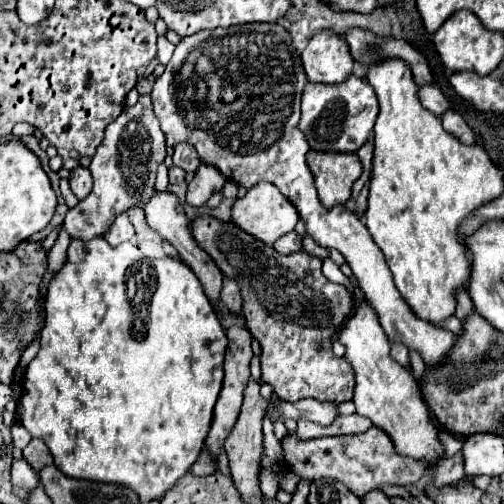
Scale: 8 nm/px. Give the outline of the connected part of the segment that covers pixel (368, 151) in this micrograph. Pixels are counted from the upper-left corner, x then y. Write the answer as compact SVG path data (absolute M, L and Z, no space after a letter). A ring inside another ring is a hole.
M367 141L367 143L357 151L357 157L359 157L361 163L363 163L363 173L369 177L369 173L371 173L371 161L373 161L373 143Z

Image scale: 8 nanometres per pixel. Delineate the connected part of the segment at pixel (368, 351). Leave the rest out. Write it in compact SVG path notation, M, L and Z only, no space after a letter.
M365 297L357 301L353 315L337 333L337 341L345 347L345 359L355 371L353 403L357 407L357 413L369 417L377 427L387 431L395 443L395 449L401 455L427 459L429 465L435 465L443 455L443 447L437 439L437 423L431 417L427 403L423 401L421 389L413 373L391 359L389 339L385 337L377 311Z

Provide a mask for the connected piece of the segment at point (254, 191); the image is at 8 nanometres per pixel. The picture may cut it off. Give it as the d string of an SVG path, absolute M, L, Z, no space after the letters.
M261 181L255 187L251 187L243 199L235 201L233 221L247 233L253 233L253 237L261 239L263 243L273 245L281 235L295 229L295 225L299 221L299 213L295 209L295 205L275 185L271 185L269 181Z

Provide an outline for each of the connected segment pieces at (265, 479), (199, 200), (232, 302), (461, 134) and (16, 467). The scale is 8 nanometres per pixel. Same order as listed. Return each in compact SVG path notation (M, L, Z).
M265 469L261 473L261 491L265 493L267 499L277 499L277 493L279 493L279 481L277 481L277 475L269 469Z
M201 163L199 169L197 169L197 173L195 173L195 179L189 183L187 203L195 205L195 207L205 205L207 199L215 191L221 191L223 183L225 183L225 177L223 177L223 173L219 173L219 169L215 169L213 165Z
M223 279L223 289L221 289L221 301L229 307L229 311L233 313L241 313L241 293L239 293L239 285L233 279Z
M445 111L443 115L441 115L441 119L443 119L443 127L445 127L445 131L449 131L451 135L455 135L455 137L459 137L459 141L463 141L463 143L467 143L467 145L471 145L471 143L475 143L475 133L473 133L473 129L465 123L465 119L457 113L457 111Z
M17 459L11 467L11 485L13 489L25 489L27 493L31 493L39 485L39 473L33 471L25 459Z

